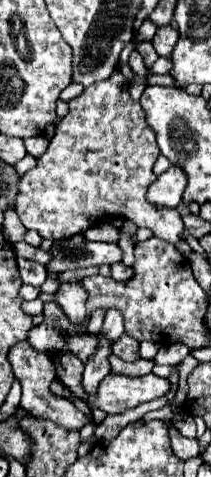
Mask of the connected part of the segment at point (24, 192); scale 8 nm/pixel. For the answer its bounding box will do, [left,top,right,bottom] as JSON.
[16,70,184,244]

